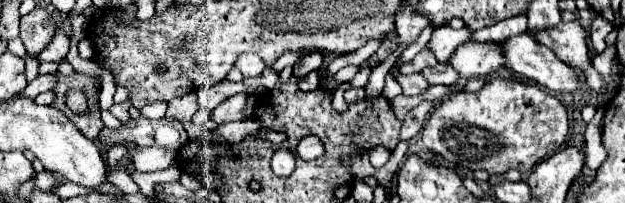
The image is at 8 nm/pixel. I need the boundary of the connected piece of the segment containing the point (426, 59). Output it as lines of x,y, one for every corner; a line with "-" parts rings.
425,47
421,53
415,55
415,59
409,65
401,67
401,73
417,73
417,71
421,71
425,67
433,67
435,63
437,63
435,55
429,51
429,47

